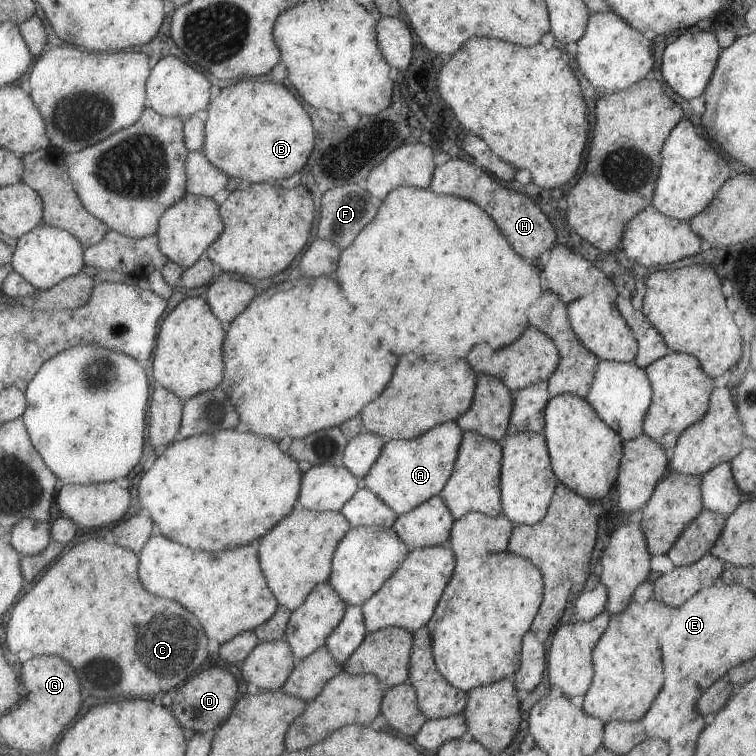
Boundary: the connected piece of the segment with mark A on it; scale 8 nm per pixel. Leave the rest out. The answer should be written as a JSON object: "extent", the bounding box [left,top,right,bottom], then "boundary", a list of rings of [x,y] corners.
{"extent":[361,421,462,516],"boundary":[[[447,421],[411,440],[387,440],[380,459],[361,480],[362,486],[372,488],[399,516],[415,510],[441,494],[441,489],[452,474],[462,432],[456,421]]]}

